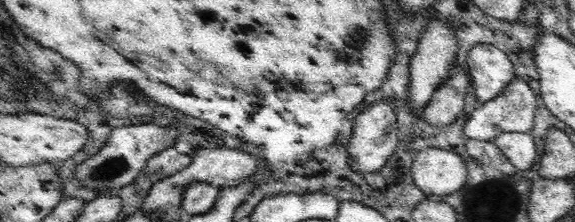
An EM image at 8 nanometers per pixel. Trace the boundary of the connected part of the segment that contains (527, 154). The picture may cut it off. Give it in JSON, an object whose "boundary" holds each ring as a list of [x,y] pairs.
{"boundary":[[[501,132],[493,141],[517,171],[527,172],[533,168],[537,153],[534,138],[530,133]]]}

